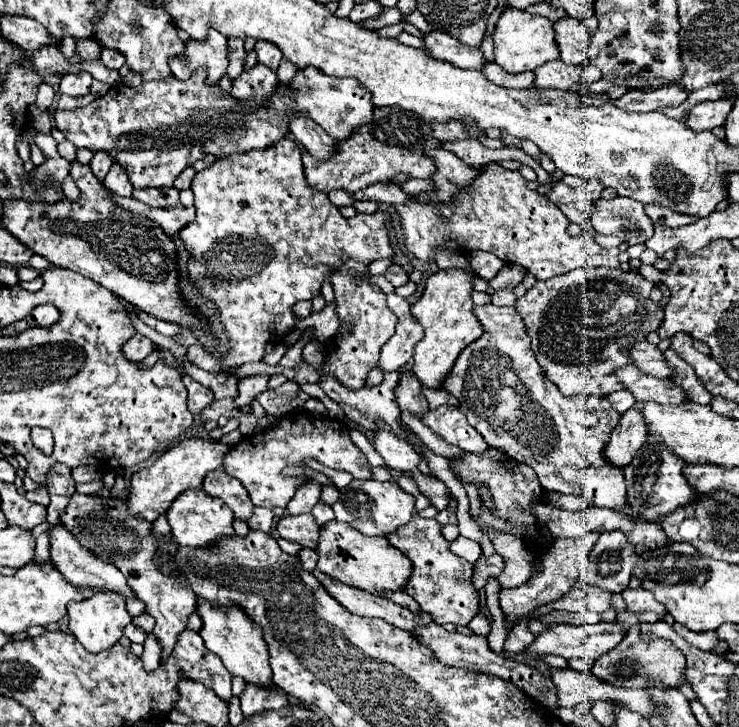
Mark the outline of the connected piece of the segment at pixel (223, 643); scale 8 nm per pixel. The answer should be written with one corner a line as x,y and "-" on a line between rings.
198,599
196,613
204,621
204,625
200,629
200,637
204,639
208,651
216,653
222,659
224,667
234,677
242,677
246,683
266,687
266,689
276,687
272,681
270,665
268,665
268,649
264,649
264,639
260,637
260,629
256,629
256,625
252,625
252,621
248,621
246,613
240,613
240,609
236,609
236,605
230,605
228,609
230,611
216,611
216,605
208,605
206,601

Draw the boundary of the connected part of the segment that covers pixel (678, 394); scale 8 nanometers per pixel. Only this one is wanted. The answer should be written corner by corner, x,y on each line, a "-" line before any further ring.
624,365
614,371
614,375
620,379
624,389
628,389
636,401
656,401
656,403
674,403
686,401
684,391
674,385
670,379
658,379
646,373
640,373
640,369
632,365

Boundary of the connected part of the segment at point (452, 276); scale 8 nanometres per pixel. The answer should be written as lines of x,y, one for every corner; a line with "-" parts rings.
444,269
434,273
426,281
426,289
420,299
410,307
412,317
424,329
424,337
416,343
414,373
428,389
442,389
444,379
454,367
456,357
482,333
482,325
472,313
472,273
460,269

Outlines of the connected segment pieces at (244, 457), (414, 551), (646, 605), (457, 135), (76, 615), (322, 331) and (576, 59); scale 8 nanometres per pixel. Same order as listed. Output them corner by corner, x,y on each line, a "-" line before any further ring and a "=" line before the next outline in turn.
292,415
292,417
280,417
276,421
276,425
256,433
254,437
244,437
236,447
232,447
226,457
224,457
224,471
236,479
242,481
242,485
246,485
246,491
250,493
250,499
254,505
260,505
260,507
286,507
288,501
294,497
296,489
300,485
304,485
306,481
310,481
310,477
306,475
300,475
300,477
292,477
292,475
286,475
284,469
288,465
296,465
296,467
306,467
306,459
314,459
330,469
342,469
342,471
348,471
354,475
354,479
370,479
370,465
364,457
364,453
352,443
350,435
348,435
348,429
344,423
336,421
336,419
330,419
330,417
312,417
312,415
=
414,513
408,525
402,525
396,533
386,535
386,539
412,561
412,575
402,591
412,595
420,609
432,613
436,623
468,625
478,611
478,593
470,581
472,565
450,553
450,543
442,535
442,525
436,519
424,519
=
626,589
626,591
622,593
622,599
624,599
628,611
632,611
632,613
654,611
654,613
658,613
660,619
668,613
666,607
660,605
660,603
656,603
654,597
652,597
652,593
648,593
646,589
=
448,121
448,123
432,123
432,137
436,137
438,141
454,141
454,139
464,139
468,137
468,133
456,123
456,121
=
96,593
90,599
84,601
70,601
68,603
68,617
70,617
70,631
76,635
76,639
86,647
90,653
100,653
110,649
124,633
124,627
132,621
130,613
126,611
124,597
118,593
=
333,301
327,304
320,312
311,313
307,318
296,321
296,329
305,330
312,326
315,329
315,336
320,342
332,338
339,327
339,319
335,312
336,303
=
566,17
554,23
554,31
556,31
556,45
560,49
560,59
570,65
582,65
590,45
586,25
582,21

